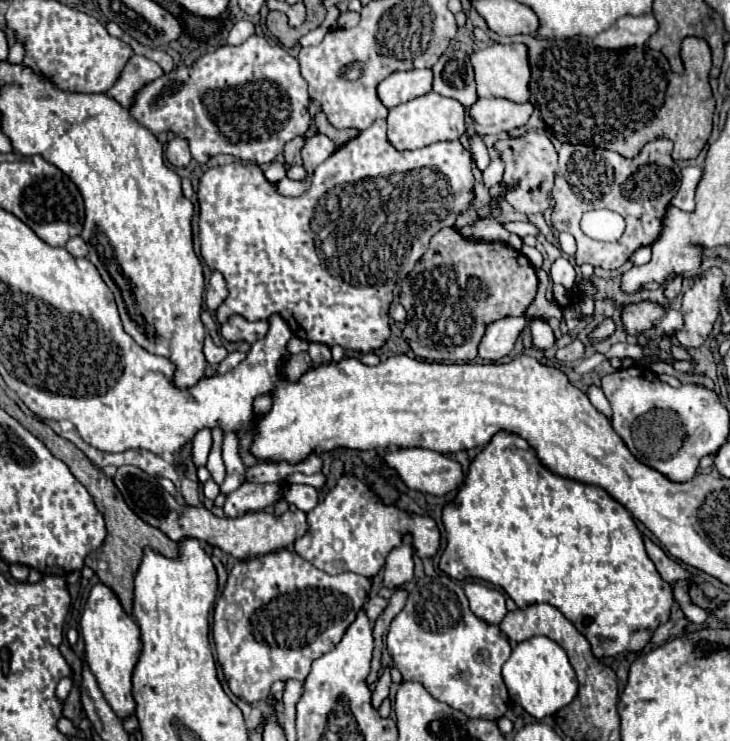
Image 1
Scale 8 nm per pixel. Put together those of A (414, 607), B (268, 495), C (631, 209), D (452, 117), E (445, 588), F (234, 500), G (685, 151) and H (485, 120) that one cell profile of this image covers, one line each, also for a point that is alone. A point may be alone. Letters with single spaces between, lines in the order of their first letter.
A E
B F
C
D
G
H

